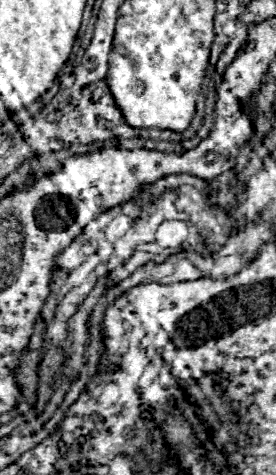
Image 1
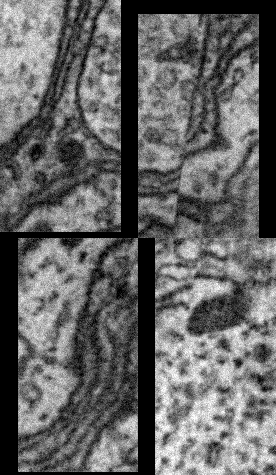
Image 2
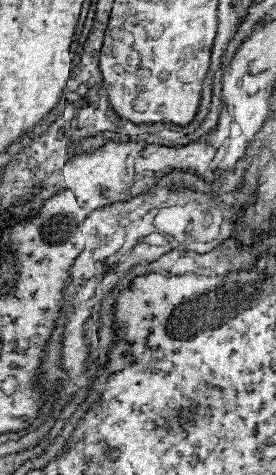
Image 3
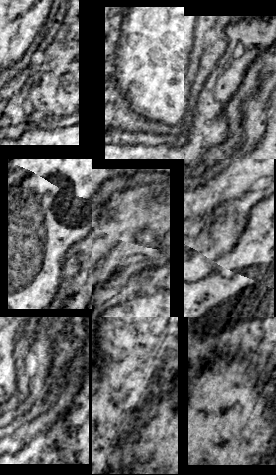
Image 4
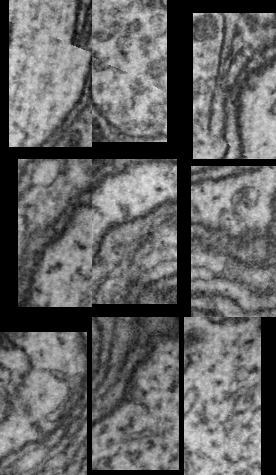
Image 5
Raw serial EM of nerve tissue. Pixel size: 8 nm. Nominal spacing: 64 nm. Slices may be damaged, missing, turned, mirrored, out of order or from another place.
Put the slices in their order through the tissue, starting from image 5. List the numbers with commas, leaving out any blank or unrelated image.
5, 2, 3, 1, 4

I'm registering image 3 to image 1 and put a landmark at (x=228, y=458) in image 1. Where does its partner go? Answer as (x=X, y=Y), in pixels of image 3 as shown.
(x=227, y=446)

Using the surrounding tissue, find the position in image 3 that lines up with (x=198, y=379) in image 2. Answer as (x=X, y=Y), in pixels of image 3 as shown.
(x=178, y=383)

